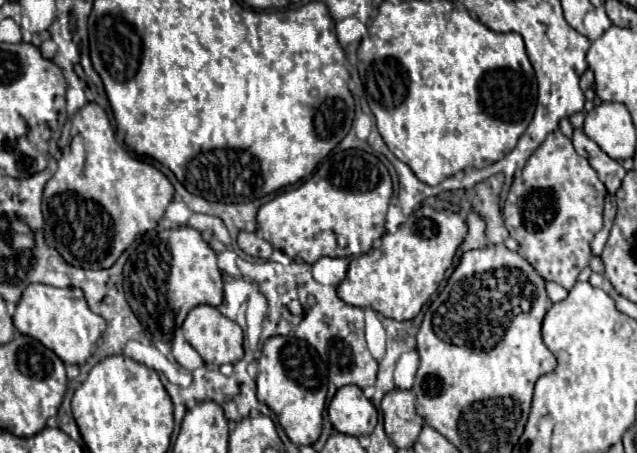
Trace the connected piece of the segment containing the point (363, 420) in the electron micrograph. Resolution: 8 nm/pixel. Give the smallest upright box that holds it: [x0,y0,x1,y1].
[328,385,378,437]

